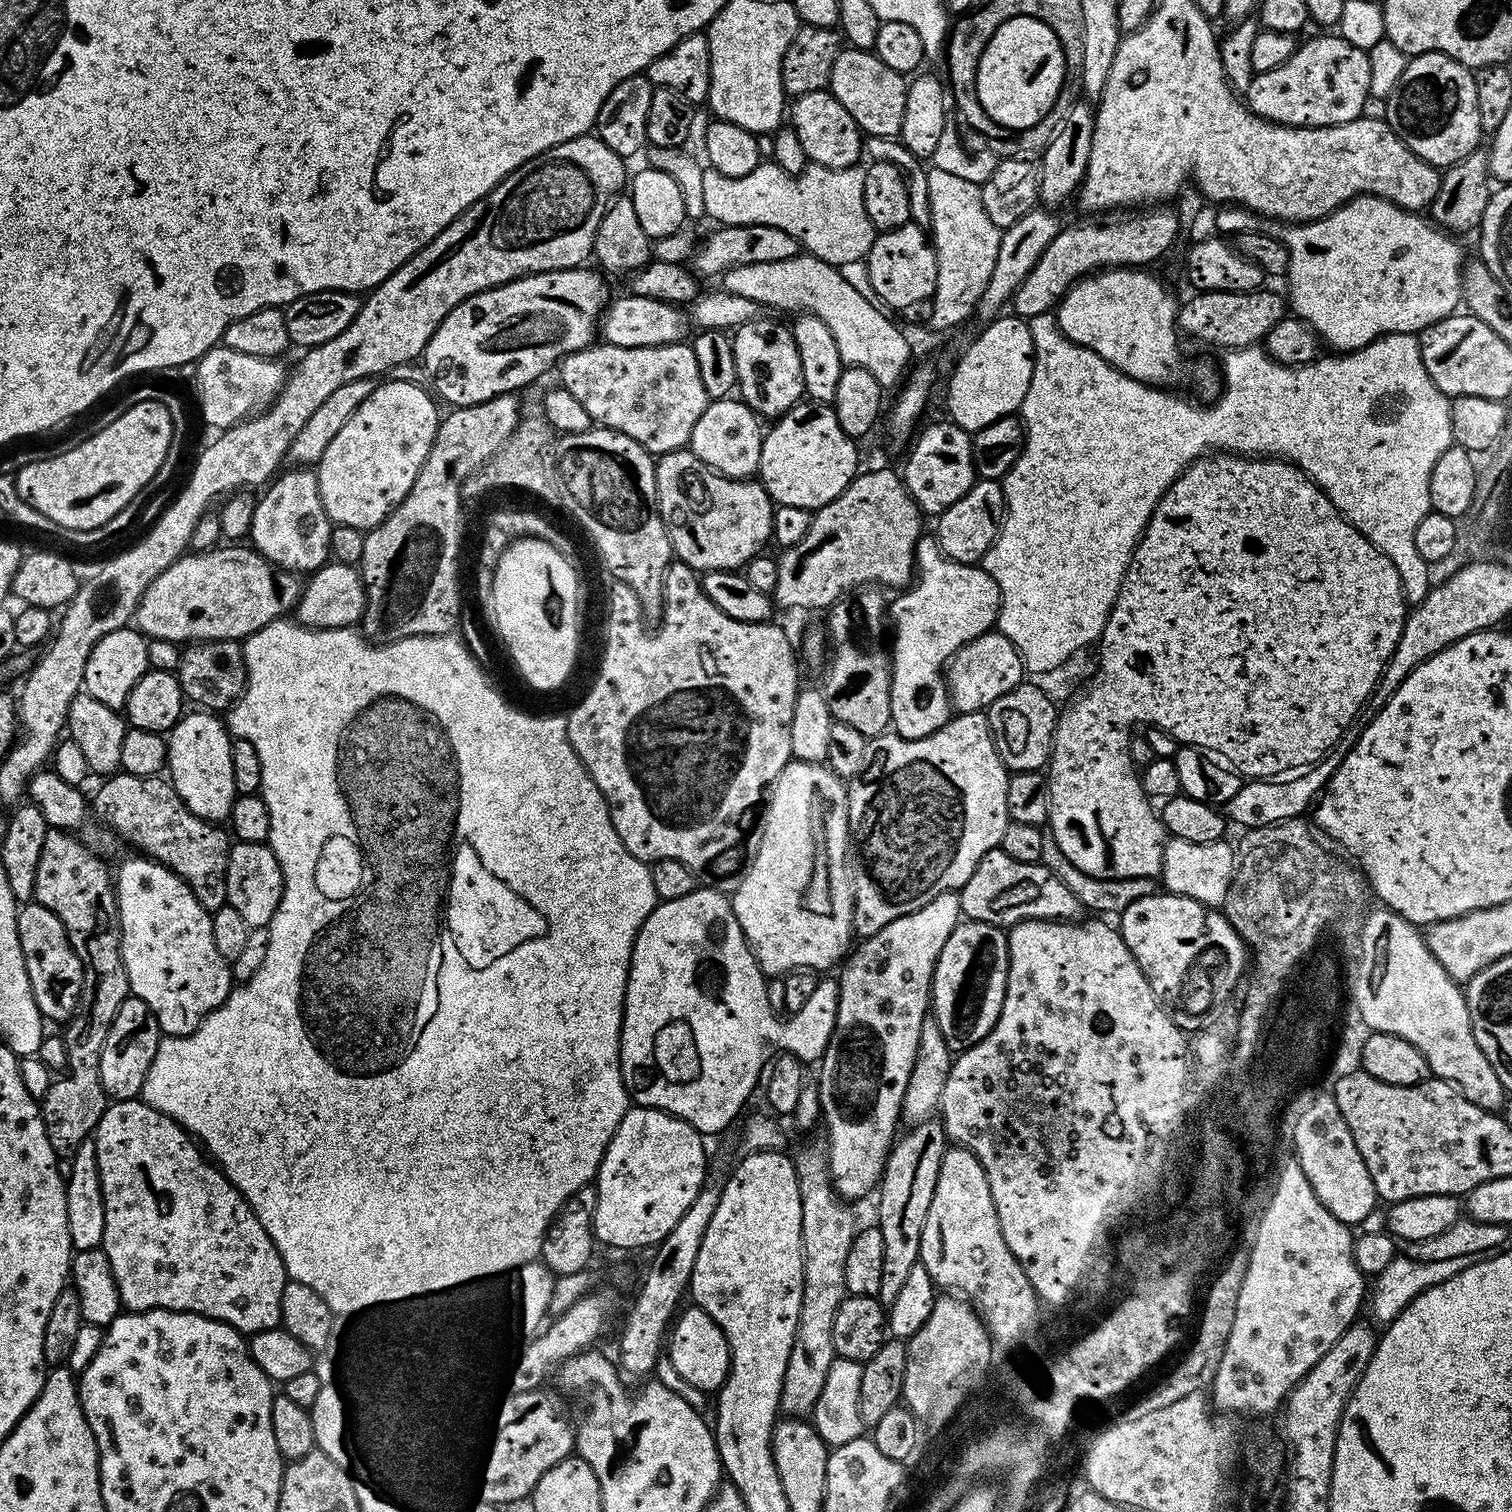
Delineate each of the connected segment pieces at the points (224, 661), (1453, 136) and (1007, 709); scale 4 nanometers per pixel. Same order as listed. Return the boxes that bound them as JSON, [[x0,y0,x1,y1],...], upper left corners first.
[[175,640,248,714],[1383,52,1482,170],[986,682,1057,773]]

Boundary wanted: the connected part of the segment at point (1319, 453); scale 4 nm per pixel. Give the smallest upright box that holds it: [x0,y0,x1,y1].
[982,311,1454,673]

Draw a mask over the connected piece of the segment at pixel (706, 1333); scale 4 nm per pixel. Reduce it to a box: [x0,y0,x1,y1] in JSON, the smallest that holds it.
[666,1306,732,1393]

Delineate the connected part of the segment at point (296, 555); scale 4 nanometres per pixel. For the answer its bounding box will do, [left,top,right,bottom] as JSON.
[250,466,334,574]

